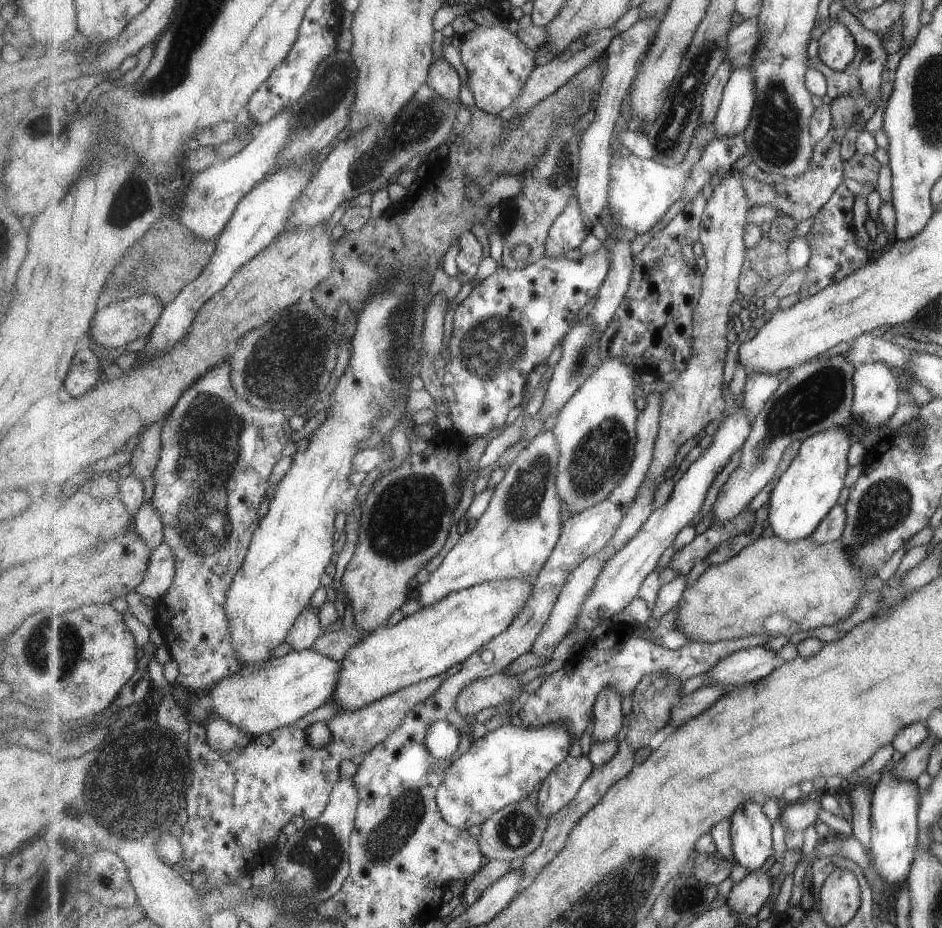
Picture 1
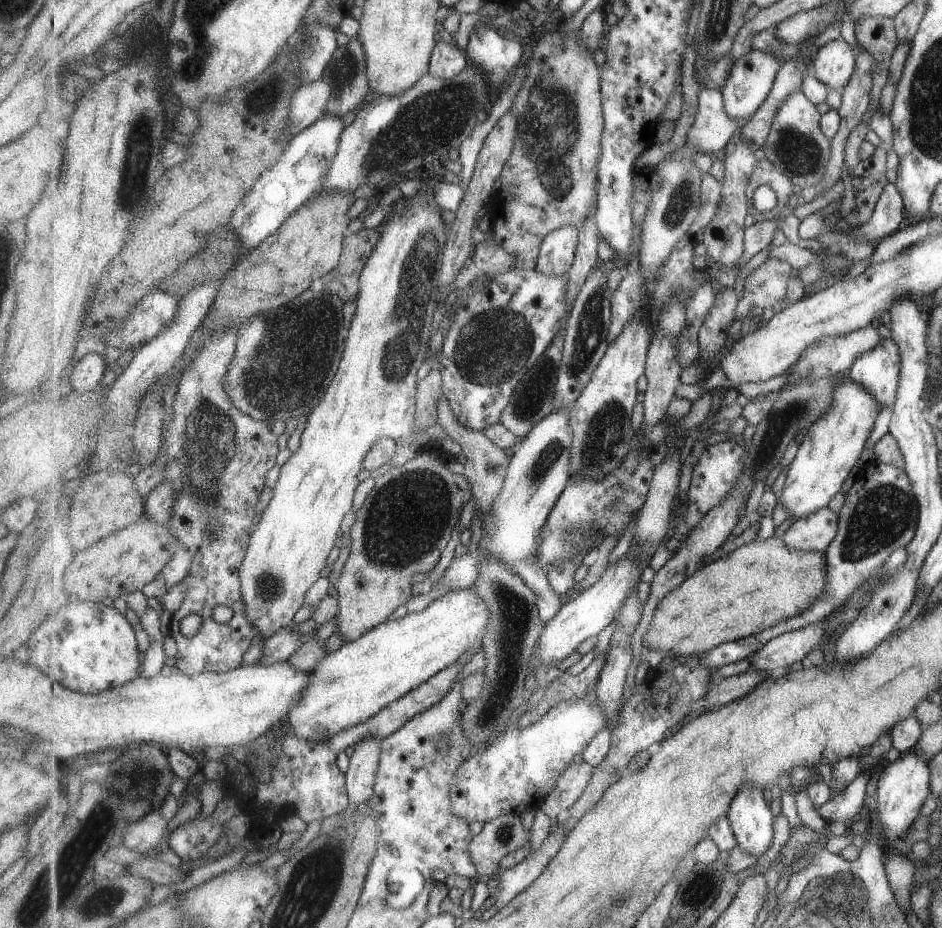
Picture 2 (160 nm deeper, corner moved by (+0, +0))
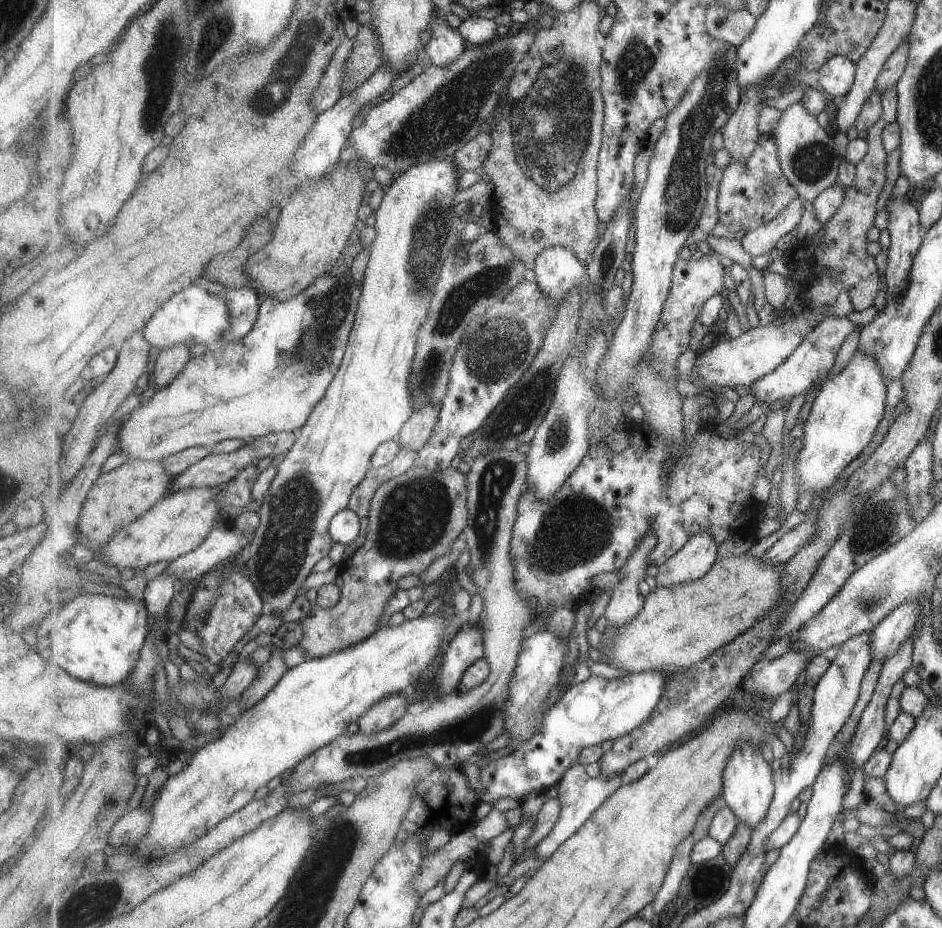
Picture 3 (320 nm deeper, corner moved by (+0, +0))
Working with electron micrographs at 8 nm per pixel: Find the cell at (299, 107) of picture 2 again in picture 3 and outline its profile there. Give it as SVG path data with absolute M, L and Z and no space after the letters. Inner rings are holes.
M345 36L341 40L332 63L329 64L322 82L319 84L319 90L313 92L311 104L313 104L317 114L325 113L342 98L343 76L346 74L347 60L351 57L353 46L355 46L355 42L352 38Z

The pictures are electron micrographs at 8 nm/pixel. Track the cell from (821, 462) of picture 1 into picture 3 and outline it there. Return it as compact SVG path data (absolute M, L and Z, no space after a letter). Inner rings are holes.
M854 352L850 363L833 378L824 382L812 404L808 419L801 427L804 447L797 456L796 465L799 494L811 492L813 495L819 495L821 490L831 486L835 477L839 476L839 473L849 466L849 462L853 461L853 458L869 444L875 426L883 416L883 408L885 408L883 400L885 400L885 384L875 360L861 352Z

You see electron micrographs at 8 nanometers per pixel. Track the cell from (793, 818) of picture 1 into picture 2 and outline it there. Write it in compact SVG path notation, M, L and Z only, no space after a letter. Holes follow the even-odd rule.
M863 770L845 791L825 802L823 806L815 806L816 813L827 823L853 819L863 805L867 783L874 778L870 772L874 773L872 770Z

